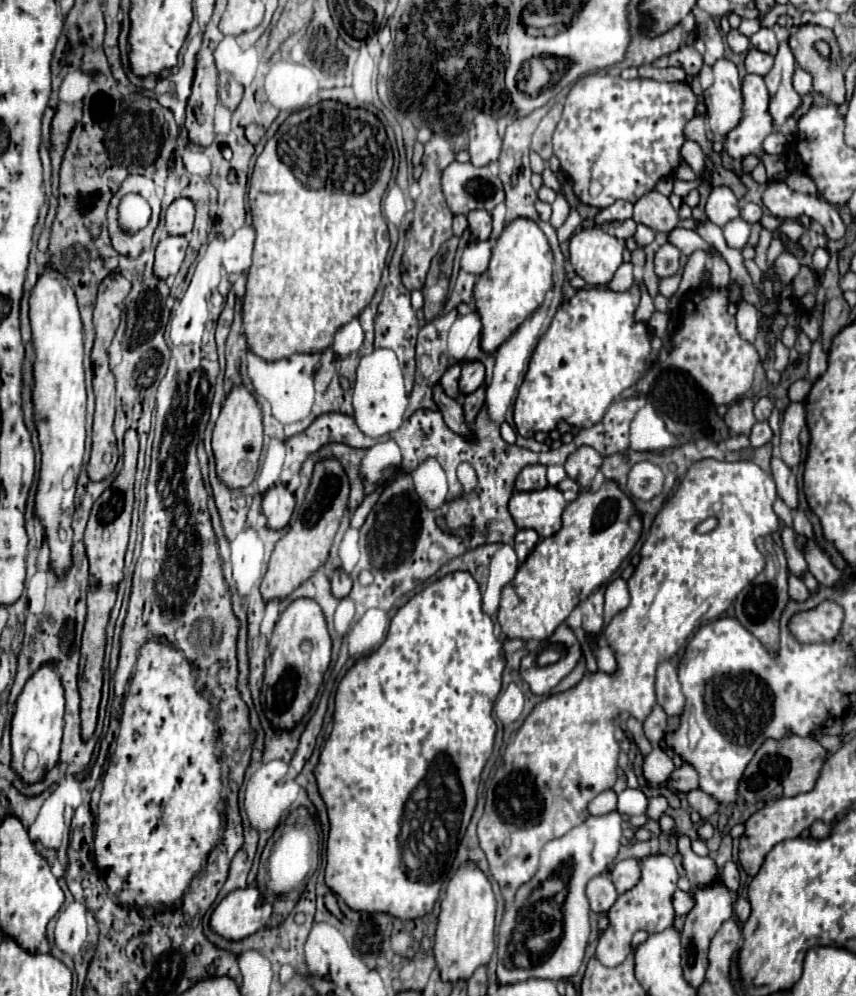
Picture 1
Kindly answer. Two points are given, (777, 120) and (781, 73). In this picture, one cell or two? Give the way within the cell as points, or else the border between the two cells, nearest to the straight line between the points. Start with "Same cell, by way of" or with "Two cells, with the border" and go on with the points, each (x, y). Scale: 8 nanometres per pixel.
Same cell, by way of (785, 79)

